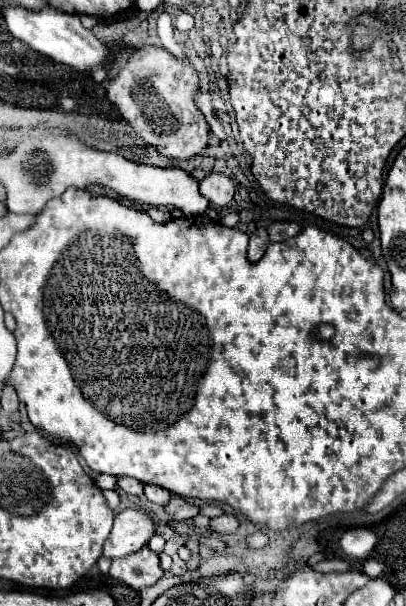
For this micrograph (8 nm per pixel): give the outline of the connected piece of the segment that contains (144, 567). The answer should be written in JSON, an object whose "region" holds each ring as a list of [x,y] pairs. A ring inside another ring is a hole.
{"region":[[[144,545],[140,551],[128,557],[114,559],[110,567],[110,575],[114,579],[124,581],[132,589],[142,589],[154,585],[164,575],[164,571],[160,569],[158,553],[154,553],[148,545]]]}

